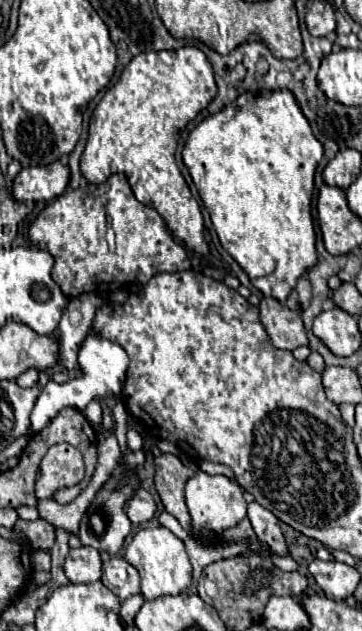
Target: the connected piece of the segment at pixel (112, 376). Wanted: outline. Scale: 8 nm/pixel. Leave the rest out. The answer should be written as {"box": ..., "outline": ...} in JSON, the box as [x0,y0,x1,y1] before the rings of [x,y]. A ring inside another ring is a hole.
{"box":[31,333,127,433],"outline":[[[99,333],[87,335],[79,349],[79,367],[81,375],[75,379],[69,379],[67,383],[58,384],[50,380],[41,390],[39,399],[31,411],[31,431],[39,433],[63,407],[77,407],[85,409],[89,401],[105,397],[105,395],[121,395],[123,383],[125,383],[125,371],[127,371],[127,353],[119,343],[103,339]]]}

